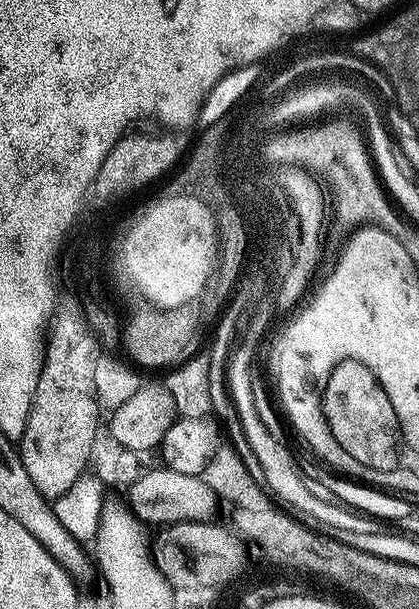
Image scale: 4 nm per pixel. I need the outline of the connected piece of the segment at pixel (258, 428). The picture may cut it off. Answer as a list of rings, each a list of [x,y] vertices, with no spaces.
[[[258,400],[250,404],[250,412],[246,412],[246,416],[254,416],[254,420],[240,420],[240,424],[241,426],[246,424],[243,428],[244,434],[247,436],[249,445],[252,446],[253,453],[256,454],[257,461],[260,462],[261,469],[264,470],[265,487],[283,505],[291,504],[296,511],[303,512],[304,515],[311,516],[314,520],[319,520],[327,529],[340,527],[343,530],[354,530],[356,532],[379,531],[380,524],[377,519],[371,519],[369,516],[359,513],[349,513],[346,510],[338,511],[337,508],[326,507],[326,504],[319,503],[318,500],[314,499],[314,496],[308,493],[306,488],[302,487],[301,479],[299,476],[295,476],[294,471],[291,471],[291,467],[289,467],[290,459],[287,459],[286,456],[287,445],[284,443],[278,448],[282,440],[277,435],[273,436],[270,433],[270,428],[266,425],[266,416],[260,411]]]

